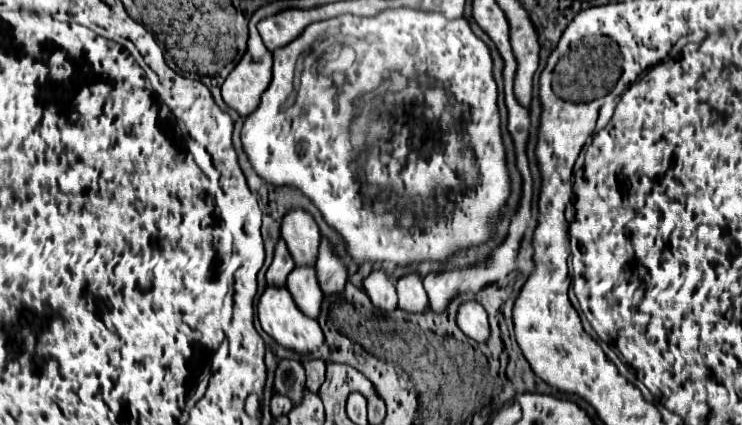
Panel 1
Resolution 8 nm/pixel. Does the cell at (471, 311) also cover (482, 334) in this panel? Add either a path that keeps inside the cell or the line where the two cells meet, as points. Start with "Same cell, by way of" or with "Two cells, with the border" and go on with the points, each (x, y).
Same cell, by way of (475, 323)

